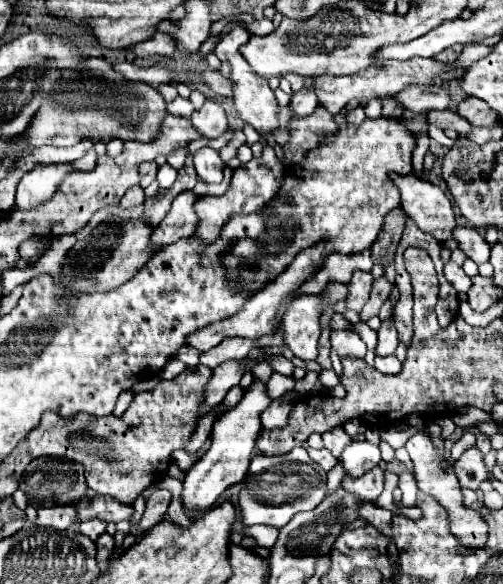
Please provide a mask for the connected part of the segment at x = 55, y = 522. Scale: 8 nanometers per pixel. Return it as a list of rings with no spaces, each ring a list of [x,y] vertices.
[[[49,506],[49,508],[39,508],[35,526],[49,526],[55,530],[67,530],[71,524],[77,522],[75,506]]]

